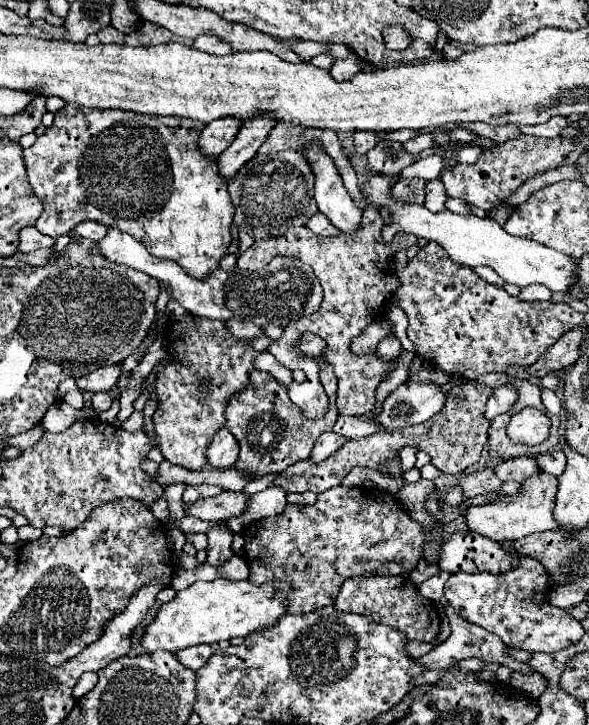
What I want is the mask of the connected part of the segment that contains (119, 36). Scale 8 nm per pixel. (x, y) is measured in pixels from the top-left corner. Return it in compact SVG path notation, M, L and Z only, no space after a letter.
M112 25L106 27L106 29L102 29L98 33L98 37L100 37L102 43L124 43L124 33L120 33L118 29L114 29Z

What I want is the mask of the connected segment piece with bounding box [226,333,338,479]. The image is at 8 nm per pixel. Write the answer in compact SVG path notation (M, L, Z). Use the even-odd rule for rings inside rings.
M304 333L298 341L298 351L302 355L312 355L320 363L320 381L324 385L324 390L329 398L328 411L322 419L308 419L302 417L302 411L290 401L286 387L280 385L272 373L268 371L256 371L252 369L248 385L240 391L234 393L228 403L226 403L226 429L236 437L240 445L240 455L234 463L234 467L250 477L250 479L260 479L268 473L280 473L288 465L308 459L312 451L312 443L318 439L318 435L332 431L338 409L336 406L337 378L330 365L324 361L324 349L326 341L314 333Z

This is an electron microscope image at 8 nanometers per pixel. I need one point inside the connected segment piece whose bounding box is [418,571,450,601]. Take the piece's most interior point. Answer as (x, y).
(433, 588)

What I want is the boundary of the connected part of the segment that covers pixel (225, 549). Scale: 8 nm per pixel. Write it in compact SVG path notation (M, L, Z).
M216 525L206 531L208 537L208 563L218 567L232 557L232 537L234 533L226 525Z

